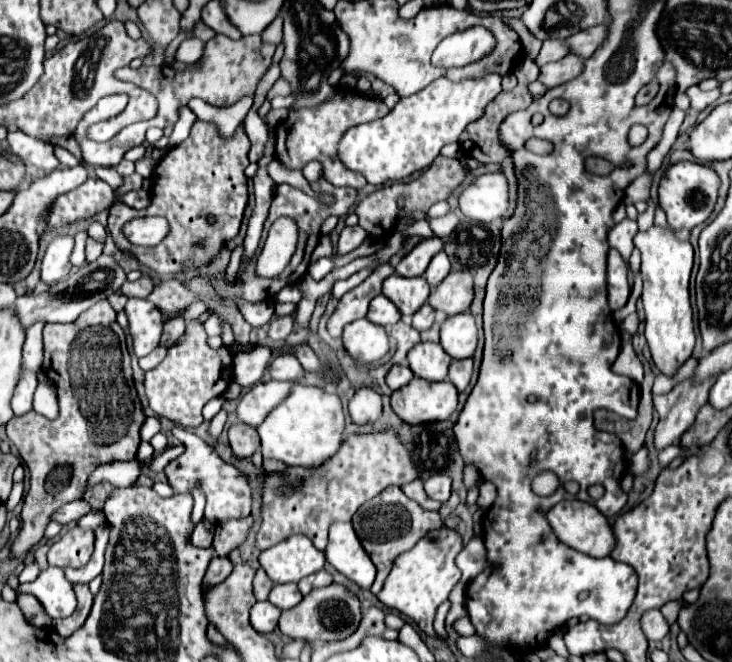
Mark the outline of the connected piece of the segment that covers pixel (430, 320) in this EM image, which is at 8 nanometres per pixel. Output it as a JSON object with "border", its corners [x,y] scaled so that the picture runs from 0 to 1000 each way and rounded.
{"border":[[[579,459],[579,462],[566,474],[563,492],[566,492],[571,502],[579,502],[579,498],[585,498],[590,489],[593,489],[593,465],[587,465],[585,459]]]}

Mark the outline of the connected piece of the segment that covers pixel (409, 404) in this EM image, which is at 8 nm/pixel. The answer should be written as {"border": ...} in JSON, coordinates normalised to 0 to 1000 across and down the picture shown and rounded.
{"border":[[[560,574],[536,598],[536,619],[557,640],[609,634],[626,613],[626,589],[615,577]]]}

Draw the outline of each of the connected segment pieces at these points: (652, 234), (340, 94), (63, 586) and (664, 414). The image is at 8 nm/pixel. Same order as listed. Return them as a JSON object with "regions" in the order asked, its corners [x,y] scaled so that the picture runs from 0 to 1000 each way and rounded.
{"regions":[[[[891,341],[883,350],[866,356],[866,372],[877,384],[877,456],[883,471],[883,514],[893,541],[893,550],[904,565],[918,568],[934,544],[943,541],[948,529],[948,492],[945,465],[940,447],[940,423],[945,411],[945,369],[940,363],[926,363],[915,341]]],[[[459,130],[454,148],[445,148],[445,154],[429,160],[429,163],[407,163],[396,166],[393,178],[377,190],[377,242],[393,254],[393,257],[413,257],[421,245],[432,242],[440,248],[443,260],[440,269],[445,269],[456,281],[475,281],[484,287],[492,287],[500,281],[500,272],[495,263],[475,257],[459,233],[459,218],[467,208],[467,202],[495,184],[505,184],[514,178],[527,175],[533,166],[522,151],[511,151],[505,145],[497,145],[486,139],[484,133]]],[[[66,858],[41,882],[27,882],[25,897],[44,897],[55,906],[63,927],[71,937],[90,934],[104,918],[104,900],[98,882],[87,873],[85,858]]],[[[978,571],[964,574],[959,583],[945,583],[943,574],[934,574],[918,592],[893,598],[893,616],[902,628],[893,650],[893,674],[899,683],[915,671],[923,671],[948,640],[954,619],[967,607],[967,589],[975,574]]]]}

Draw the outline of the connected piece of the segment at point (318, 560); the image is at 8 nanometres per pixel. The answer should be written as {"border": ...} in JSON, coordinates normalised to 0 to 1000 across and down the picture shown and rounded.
{"border":[[[404,807],[404,810],[396,810],[391,816],[374,822],[372,828],[361,831],[355,837],[355,852],[358,852],[358,858],[366,867],[366,873],[374,882],[388,882],[388,879],[407,879],[415,870],[423,870],[423,867],[440,861],[443,852],[445,852],[445,846],[443,846],[443,834],[437,834],[434,828],[429,828],[429,822],[423,819],[423,813]]]}

